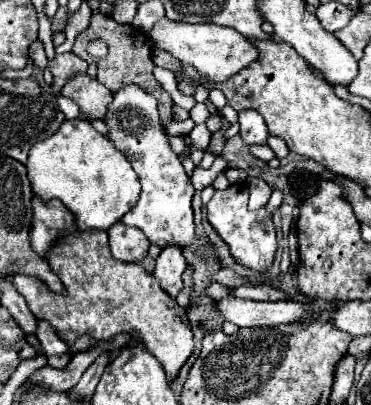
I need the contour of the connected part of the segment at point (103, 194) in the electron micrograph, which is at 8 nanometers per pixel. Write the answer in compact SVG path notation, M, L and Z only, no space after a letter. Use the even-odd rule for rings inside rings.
M76 118L66 120L62 126L48 136L46 140L40 140L32 146L28 162L28 180L32 184L32 190L42 200L46 198L58 198L62 204L74 214L76 228L78 230L108 230L112 224L120 222L126 212L130 212L136 206L136 200L140 198L140 182L136 172L132 170L126 156L100 132L94 130L94 126L88 120Z

